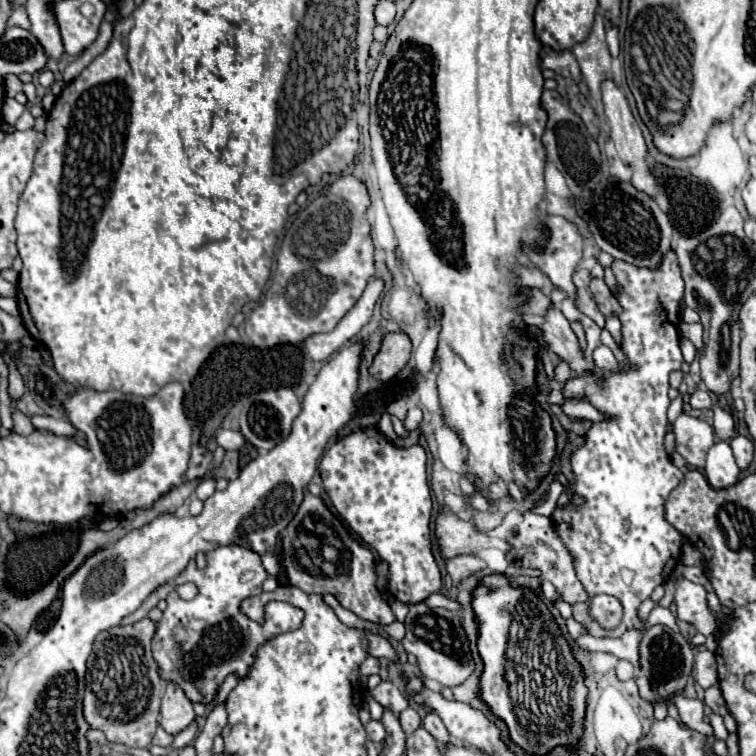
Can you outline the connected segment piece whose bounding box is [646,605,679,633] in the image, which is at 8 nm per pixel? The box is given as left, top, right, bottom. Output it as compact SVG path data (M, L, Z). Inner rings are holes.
M656 605L656 607L653 608L652 613L650 614L650 620L646 623L646 628L650 628L650 626L654 626L656 624L667 625L668 628L679 633L676 618L668 608L666 609L659 605Z

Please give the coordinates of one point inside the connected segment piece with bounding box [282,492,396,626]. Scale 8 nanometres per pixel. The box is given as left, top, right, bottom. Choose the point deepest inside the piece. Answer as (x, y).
(320, 556)

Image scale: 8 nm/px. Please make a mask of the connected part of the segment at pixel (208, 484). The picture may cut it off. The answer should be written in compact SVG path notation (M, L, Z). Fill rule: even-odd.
M204 478L204 480L198 484L198 488L196 488L196 496L198 496L200 500L206 500L208 496L214 494L214 490L216 490L216 480L214 480L214 478Z

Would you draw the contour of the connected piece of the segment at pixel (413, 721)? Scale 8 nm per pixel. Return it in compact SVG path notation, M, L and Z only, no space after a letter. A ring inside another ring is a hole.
M408 706L404 712L400 712L398 718L400 718L402 730L404 730L406 734L412 734L416 728L422 726L422 718L420 718L420 714L418 714L412 706Z

